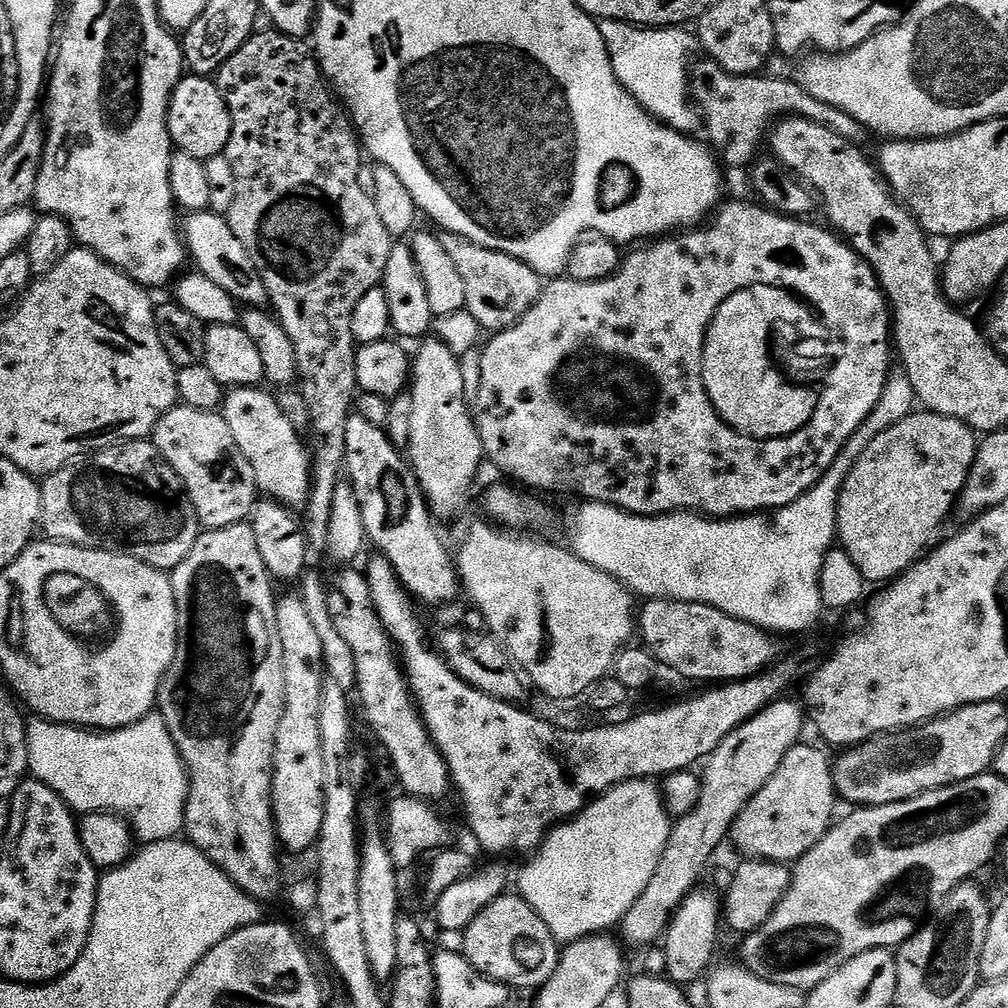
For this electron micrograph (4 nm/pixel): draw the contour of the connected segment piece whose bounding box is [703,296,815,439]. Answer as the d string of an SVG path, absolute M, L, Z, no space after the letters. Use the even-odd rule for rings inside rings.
M736 296L715 318L710 337L703 350L703 385L717 414L736 432L756 439L776 439L796 433L814 414L812 393L789 387L768 365L764 356L764 316L756 312L752 296Z

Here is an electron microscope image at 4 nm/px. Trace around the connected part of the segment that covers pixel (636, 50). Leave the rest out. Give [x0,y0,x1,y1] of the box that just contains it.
[599,20,702,134]

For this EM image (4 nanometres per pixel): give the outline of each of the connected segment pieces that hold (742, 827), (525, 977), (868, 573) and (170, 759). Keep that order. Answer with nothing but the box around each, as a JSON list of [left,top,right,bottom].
[[730,742,838,864],[462,894,562,990],[836,410,978,586],[26,714,186,844]]

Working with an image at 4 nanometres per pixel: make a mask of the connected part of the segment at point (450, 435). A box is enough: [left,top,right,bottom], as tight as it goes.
[406,338,486,521]

